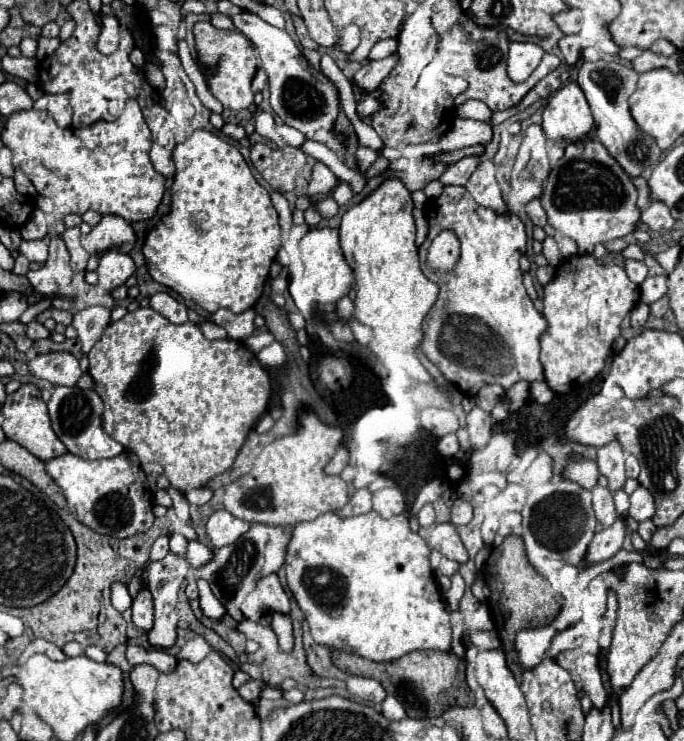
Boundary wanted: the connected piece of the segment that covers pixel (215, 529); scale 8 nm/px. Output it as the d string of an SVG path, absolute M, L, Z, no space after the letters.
M226 509L214 511L206 523L206 531L214 547L224 547L224 545L234 543L248 529L250 529L248 521L240 521L238 517L232 517L232 513L228 513Z

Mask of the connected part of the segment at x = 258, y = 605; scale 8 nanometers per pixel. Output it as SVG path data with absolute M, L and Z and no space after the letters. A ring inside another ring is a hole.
M270 573L266 577L262 577L254 591L246 597L242 611L246 615L246 619L260 619L262 613L266 611L280 611L280 613L288 613L290 611L290 601L288 595L284 591L284 587L280 585L280 579L276 573Z

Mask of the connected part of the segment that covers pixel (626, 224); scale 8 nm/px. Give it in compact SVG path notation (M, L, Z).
M596 139L572 143L566 147L564 157L550 171L544 183L542 207L548 223L562 237L570 237L578 245L578 253L592 253L598 243L624 237L634 231L640 211L636 209L636 187L630 177L620 169L618 161Z

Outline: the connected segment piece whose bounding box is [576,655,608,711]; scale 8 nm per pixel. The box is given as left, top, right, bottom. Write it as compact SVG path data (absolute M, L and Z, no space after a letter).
M580 655L576 659L576 671L582 679L582 689L588 693L596 709L604 709L608 705L608 695L600 681L600 669L598 669L598 657L596 655Z

